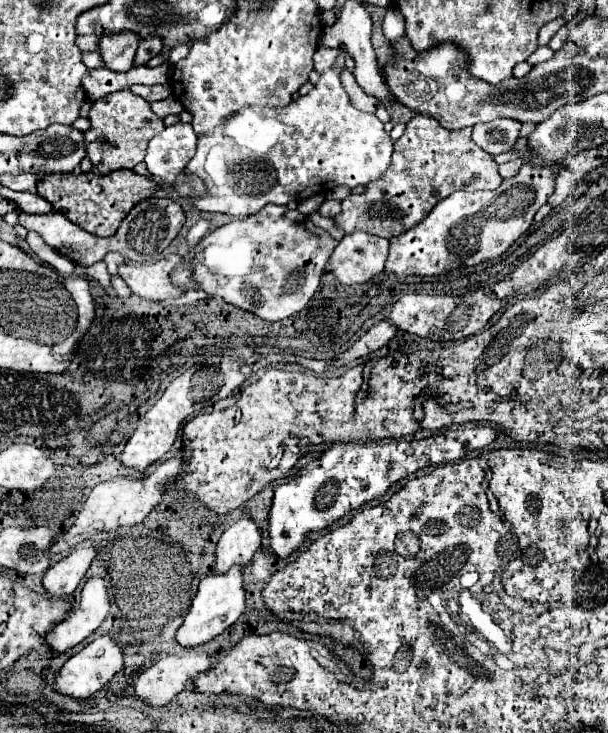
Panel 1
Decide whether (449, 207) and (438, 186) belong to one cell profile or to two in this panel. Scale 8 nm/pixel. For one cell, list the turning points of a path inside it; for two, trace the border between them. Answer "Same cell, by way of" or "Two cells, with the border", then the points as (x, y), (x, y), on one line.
Two cells, with the border (415, 226), (424, 220), (440, 200), (444, 200), (452, 192), (458, 190), (468, 192), (485, 191)

